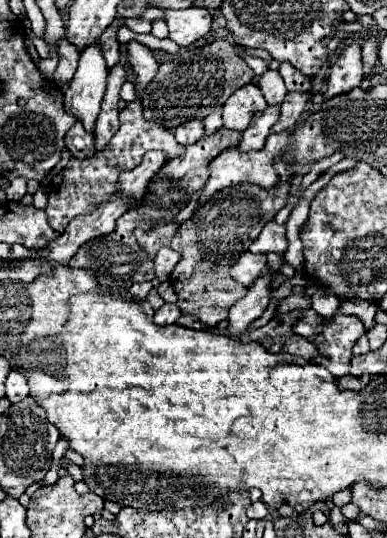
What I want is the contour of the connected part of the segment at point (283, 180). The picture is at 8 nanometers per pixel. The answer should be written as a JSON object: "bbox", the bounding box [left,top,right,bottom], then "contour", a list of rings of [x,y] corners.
{"bbox":[170,162,292,326],"contour":[[[280,162],[276,170],[280,170],[280,186],[276,186],[276,190],[260,190],[260,186],[236,186],[236,190],[224,190],[224,194],[216,194],[216,198],[210,198],[198,208],[174,234],[172,250],[182,258],[170,274],[170,284],[178,296],[176,304],[182,314],[198,316],[204,326],[218,326],[228,318],[230,306],[246,296],[248,290],[230,276],[230,268],[286,204],[292,168]]]}

